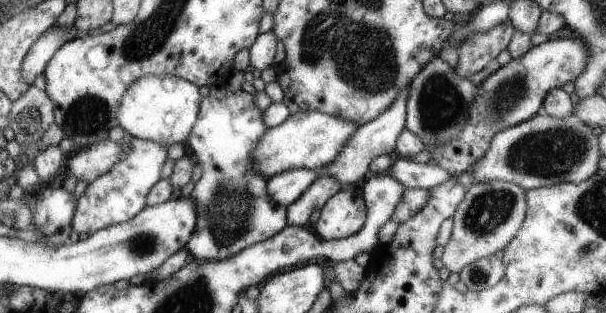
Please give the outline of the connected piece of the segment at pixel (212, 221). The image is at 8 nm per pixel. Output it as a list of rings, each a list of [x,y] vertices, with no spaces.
[[[242,89],[224,100],[203,97],[198,118],[187,138],[187,151],[203,172],[189,195],[196,206],[198,220],[185,247],[195,260],[230,258],[288,225],[287,206],[268,196],[269,180],[254,170],[250,158],[267,130],[266,124],[262,124],[263,111],[254,104],[254,96]]]

